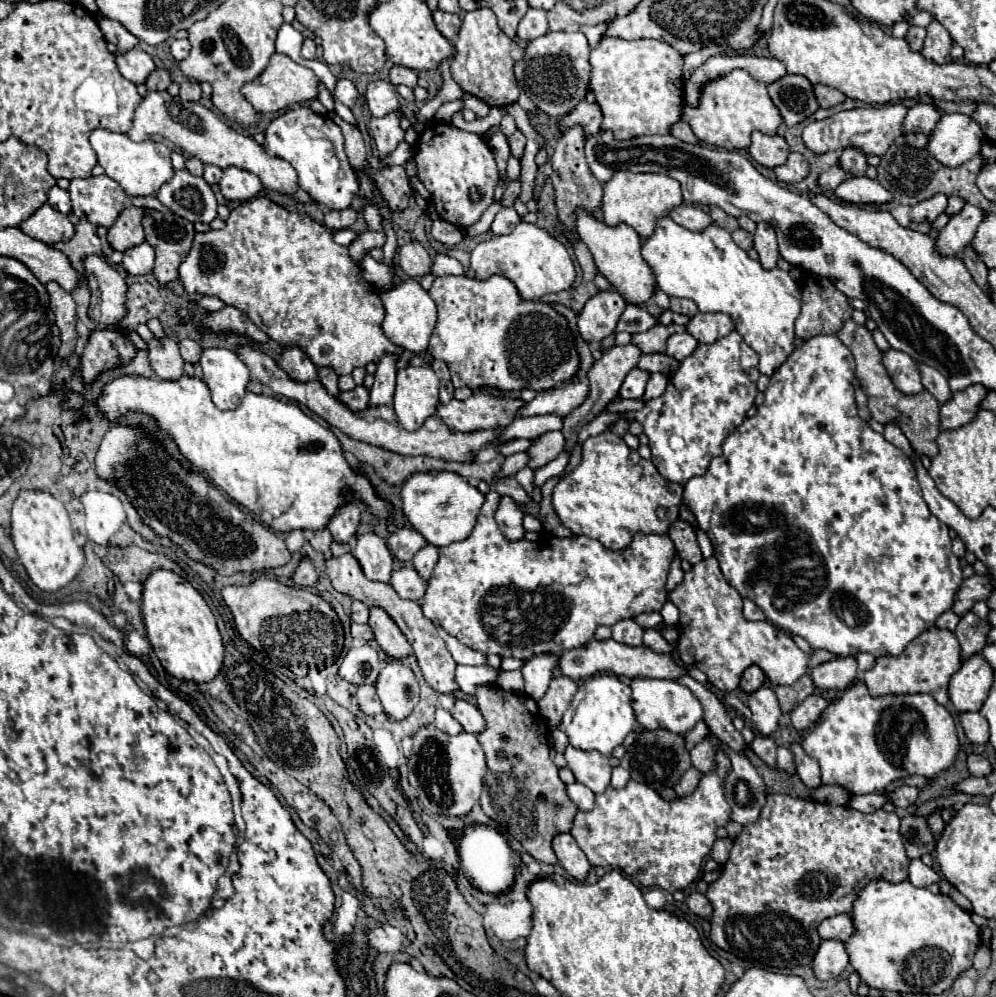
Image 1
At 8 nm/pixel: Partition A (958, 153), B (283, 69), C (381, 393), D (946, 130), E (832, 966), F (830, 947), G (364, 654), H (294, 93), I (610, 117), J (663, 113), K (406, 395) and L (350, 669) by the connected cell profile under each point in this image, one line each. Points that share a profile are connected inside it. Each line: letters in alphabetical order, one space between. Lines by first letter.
A D
B H
C
E F
G L
I J
K

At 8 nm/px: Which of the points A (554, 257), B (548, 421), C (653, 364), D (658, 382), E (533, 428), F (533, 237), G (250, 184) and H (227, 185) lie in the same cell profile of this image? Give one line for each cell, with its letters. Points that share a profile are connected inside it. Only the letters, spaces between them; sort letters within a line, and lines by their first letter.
A F
B E
C
D
G H

